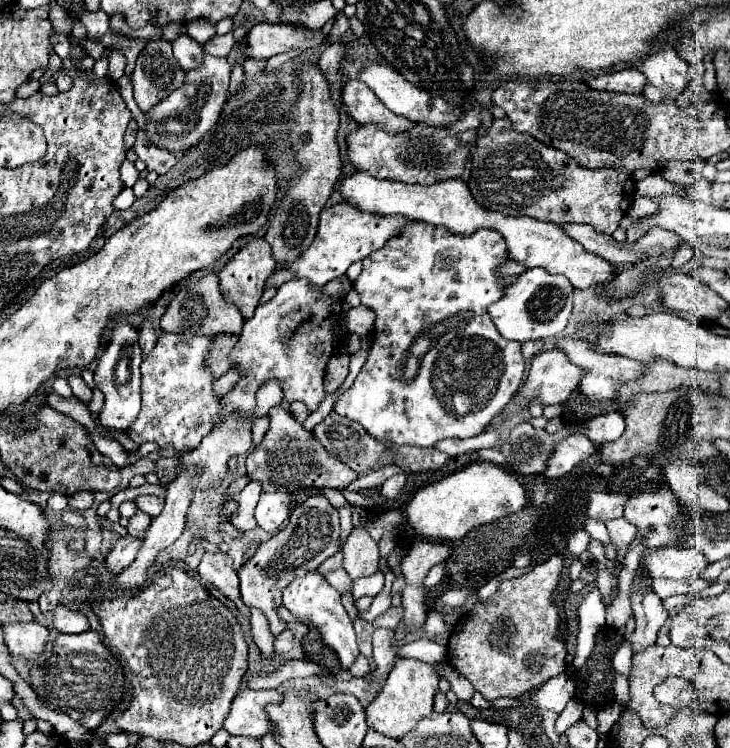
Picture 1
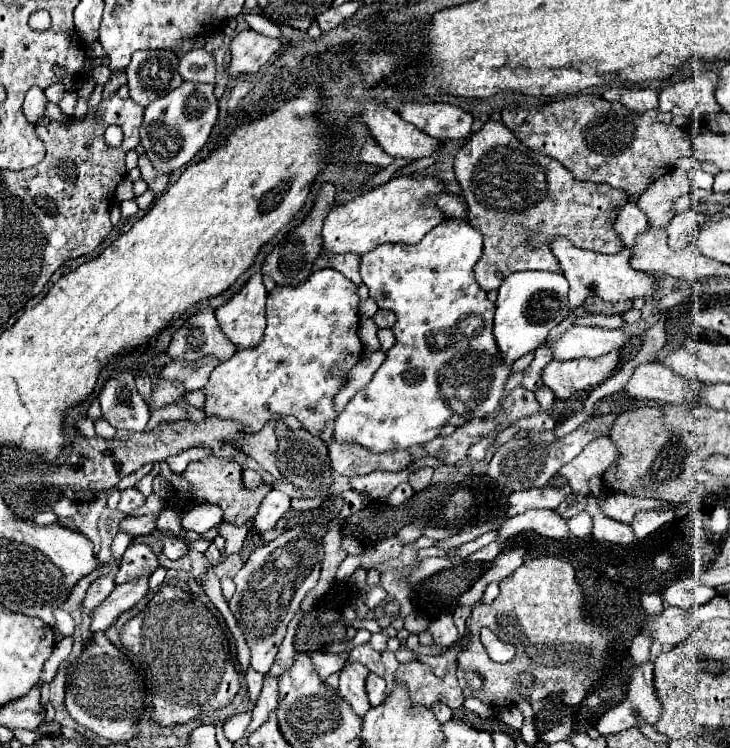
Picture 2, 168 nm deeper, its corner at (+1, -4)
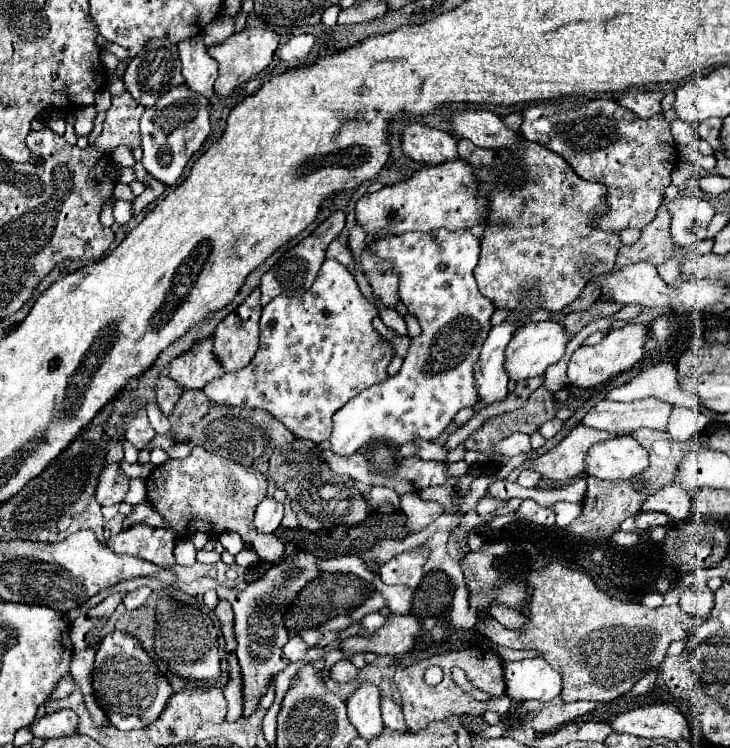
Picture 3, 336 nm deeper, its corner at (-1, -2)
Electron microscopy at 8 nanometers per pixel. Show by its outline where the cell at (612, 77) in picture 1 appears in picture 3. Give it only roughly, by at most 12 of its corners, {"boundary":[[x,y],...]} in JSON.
{"boundary":[[662,92],[624,94],[618,102],[640,118],[660,112]]}

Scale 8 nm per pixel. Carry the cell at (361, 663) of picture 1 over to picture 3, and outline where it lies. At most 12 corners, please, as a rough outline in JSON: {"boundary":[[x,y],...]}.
{"boundary":[[380,696],[384,724],[392,730],[408,730],[400,706]]}

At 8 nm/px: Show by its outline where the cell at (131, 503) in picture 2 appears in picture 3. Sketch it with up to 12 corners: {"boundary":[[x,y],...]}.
{"boundary":[[120,462],[100,472],[96,500],[114,506],[124,500],[130,478],[120,472]]}

